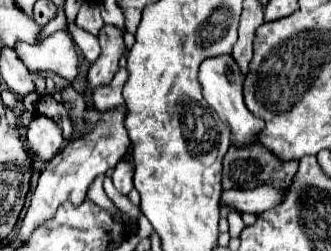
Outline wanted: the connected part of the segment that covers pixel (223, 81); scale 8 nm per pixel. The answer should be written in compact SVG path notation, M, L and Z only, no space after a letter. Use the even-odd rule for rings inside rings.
M231 54L209 58L199 68L199 82L203 86L205 100L221 116L221 120L225 120L231 126L231 134L233 134L231 136L231 142L233 144L239 144L239 146L257 142L257 136L255 134L261 132L261 128L265 126L263 120L257 118L257 116L253 116L247 110L245 102L243 102L243 80L245 80L245 74L241 72L241 68L237 66L237 62L235 62L235 58Z

